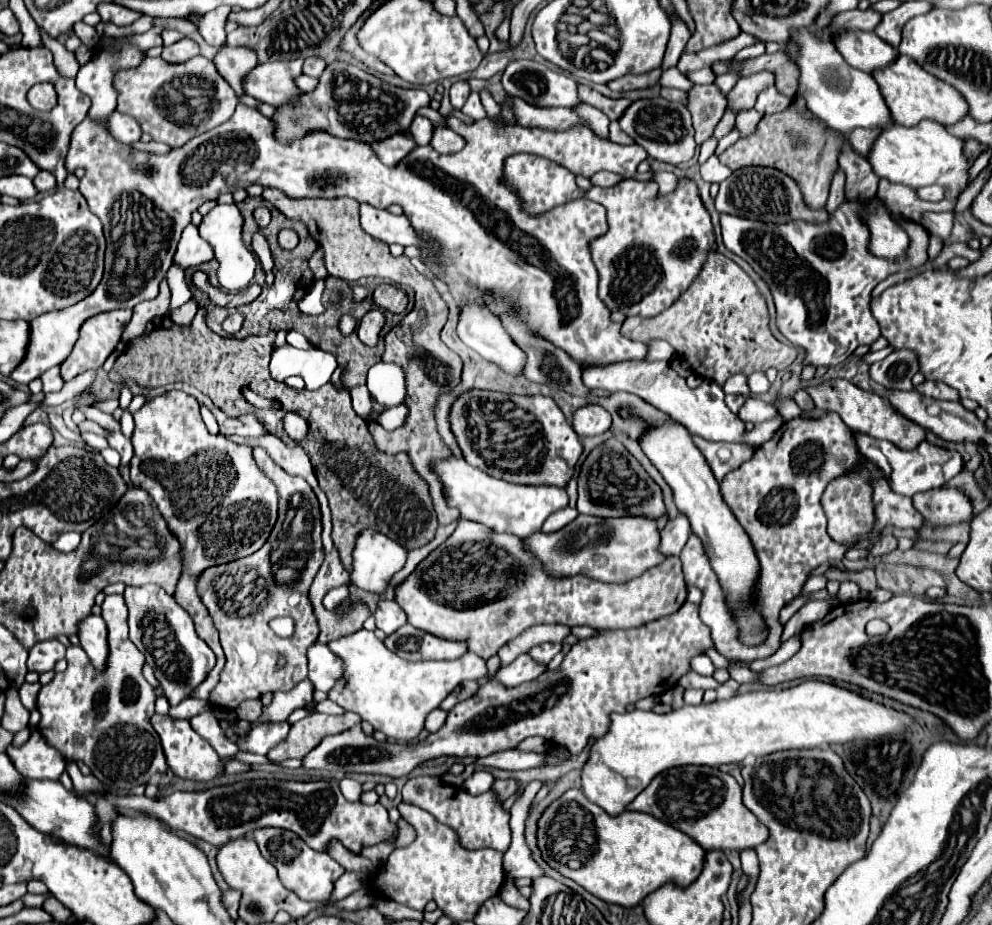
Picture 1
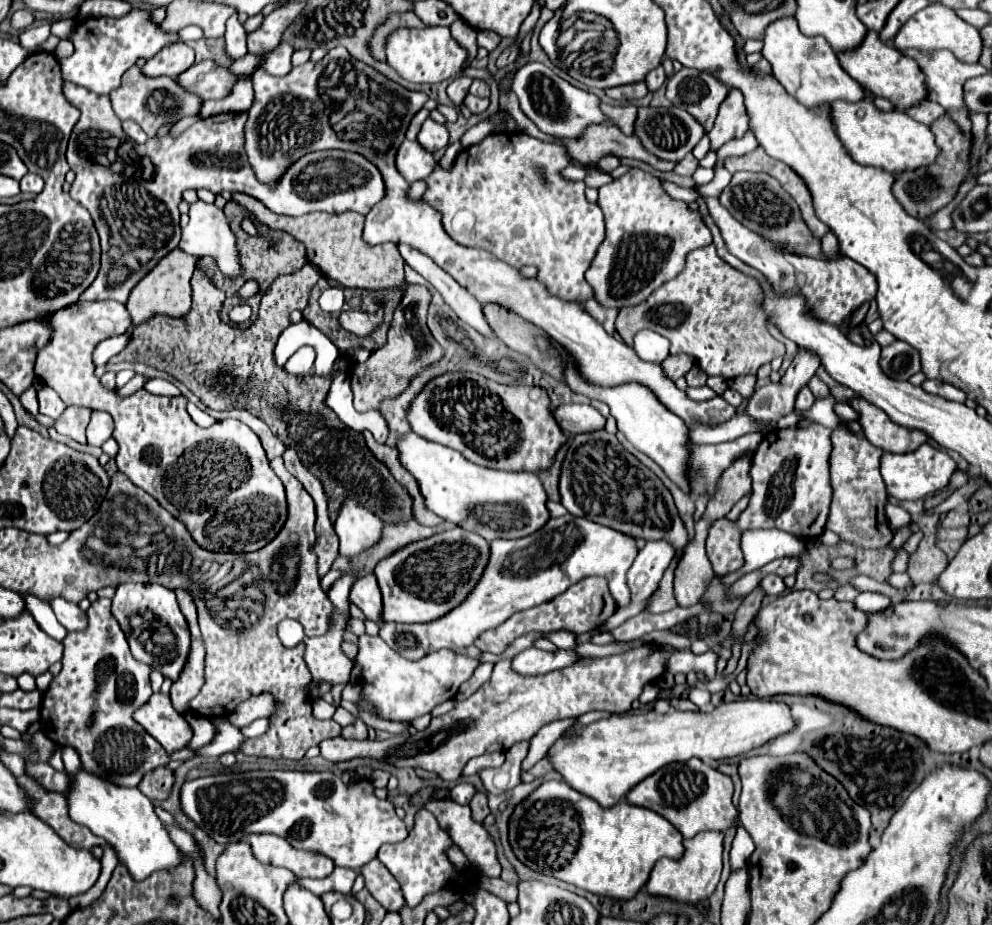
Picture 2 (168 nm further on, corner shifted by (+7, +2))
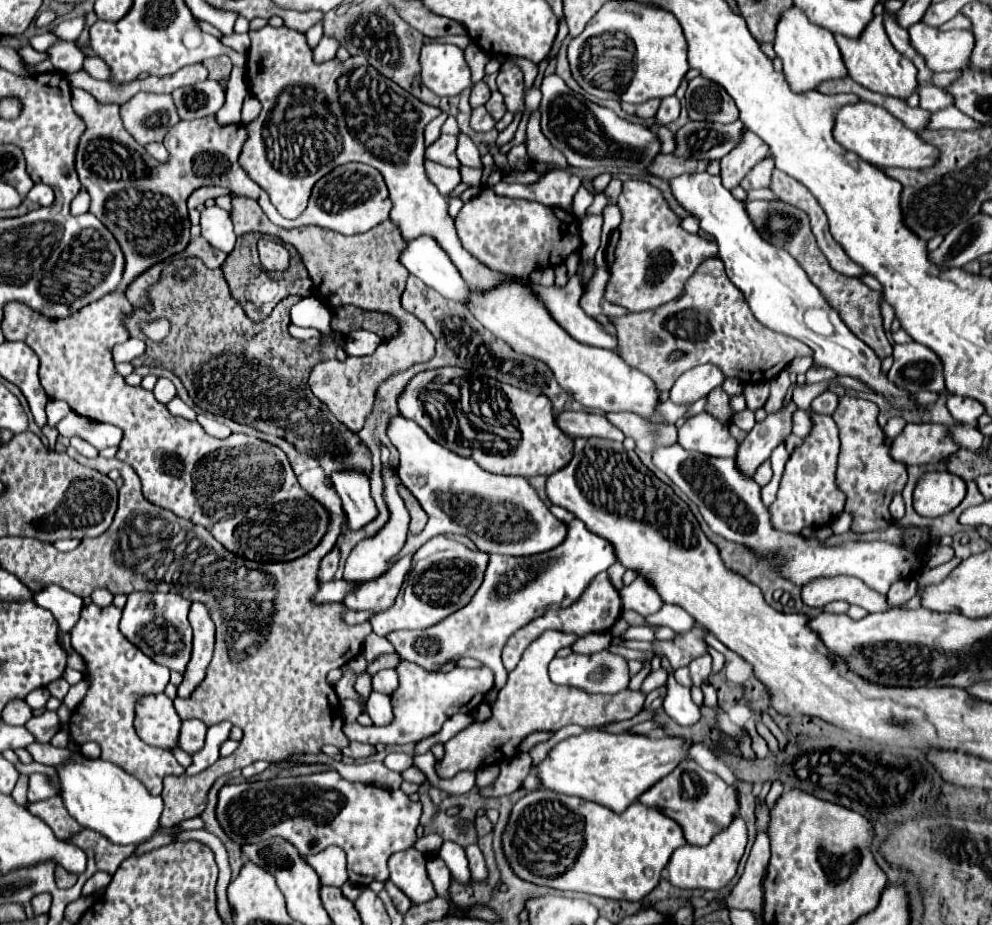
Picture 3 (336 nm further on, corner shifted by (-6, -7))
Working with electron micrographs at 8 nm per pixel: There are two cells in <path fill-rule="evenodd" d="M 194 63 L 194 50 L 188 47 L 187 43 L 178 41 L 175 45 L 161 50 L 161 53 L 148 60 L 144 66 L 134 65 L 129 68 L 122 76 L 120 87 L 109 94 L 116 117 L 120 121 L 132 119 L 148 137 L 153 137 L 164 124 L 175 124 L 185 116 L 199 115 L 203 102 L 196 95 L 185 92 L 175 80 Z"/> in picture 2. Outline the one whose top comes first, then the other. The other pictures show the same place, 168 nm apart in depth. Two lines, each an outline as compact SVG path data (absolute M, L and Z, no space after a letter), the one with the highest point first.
M178 41L175 45L167 46L140 67L141 73L147 78L168 76L178 77L195 63L195 52L187 43Z
M136 65L123 74L120 87L110 91L109 98L116 117L120 121L132 119L148 137L155 136L164 124L175 124L185 116L199 115L203 104L196 95L185 92L183 87L176 83L175 78L168 76L147 78Z

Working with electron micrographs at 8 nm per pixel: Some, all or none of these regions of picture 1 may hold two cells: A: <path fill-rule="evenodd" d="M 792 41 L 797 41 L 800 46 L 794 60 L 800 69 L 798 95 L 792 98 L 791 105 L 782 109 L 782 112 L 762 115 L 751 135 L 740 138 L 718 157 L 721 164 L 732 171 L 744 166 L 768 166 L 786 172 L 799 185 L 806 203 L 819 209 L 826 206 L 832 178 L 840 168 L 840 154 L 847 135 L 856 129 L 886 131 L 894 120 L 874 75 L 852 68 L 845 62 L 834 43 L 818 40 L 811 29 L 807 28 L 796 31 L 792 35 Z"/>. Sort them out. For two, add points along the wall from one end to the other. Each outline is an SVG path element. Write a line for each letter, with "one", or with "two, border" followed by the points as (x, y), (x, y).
A: two, border (798, 95), (802, 95), (806, 105), (828, 125), (842, 131), (846, 135)

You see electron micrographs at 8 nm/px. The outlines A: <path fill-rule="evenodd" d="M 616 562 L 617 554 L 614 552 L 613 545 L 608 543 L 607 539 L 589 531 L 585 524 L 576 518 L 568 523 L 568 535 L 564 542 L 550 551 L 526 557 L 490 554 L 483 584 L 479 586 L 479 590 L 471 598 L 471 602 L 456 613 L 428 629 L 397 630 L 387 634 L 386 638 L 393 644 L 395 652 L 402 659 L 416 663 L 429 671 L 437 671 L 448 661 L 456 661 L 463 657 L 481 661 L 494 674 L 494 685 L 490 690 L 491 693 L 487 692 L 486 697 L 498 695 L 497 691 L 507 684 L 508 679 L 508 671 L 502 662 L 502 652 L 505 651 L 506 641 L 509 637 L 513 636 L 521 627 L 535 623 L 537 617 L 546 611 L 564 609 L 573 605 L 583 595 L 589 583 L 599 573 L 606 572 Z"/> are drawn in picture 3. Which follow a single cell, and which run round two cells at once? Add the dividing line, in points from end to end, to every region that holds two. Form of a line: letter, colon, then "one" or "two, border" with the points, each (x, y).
A: one

